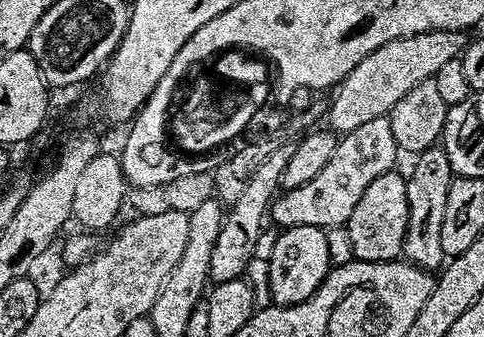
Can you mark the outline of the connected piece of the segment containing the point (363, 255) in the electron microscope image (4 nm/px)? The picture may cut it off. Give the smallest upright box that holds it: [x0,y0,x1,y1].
[347,171,407,261]

